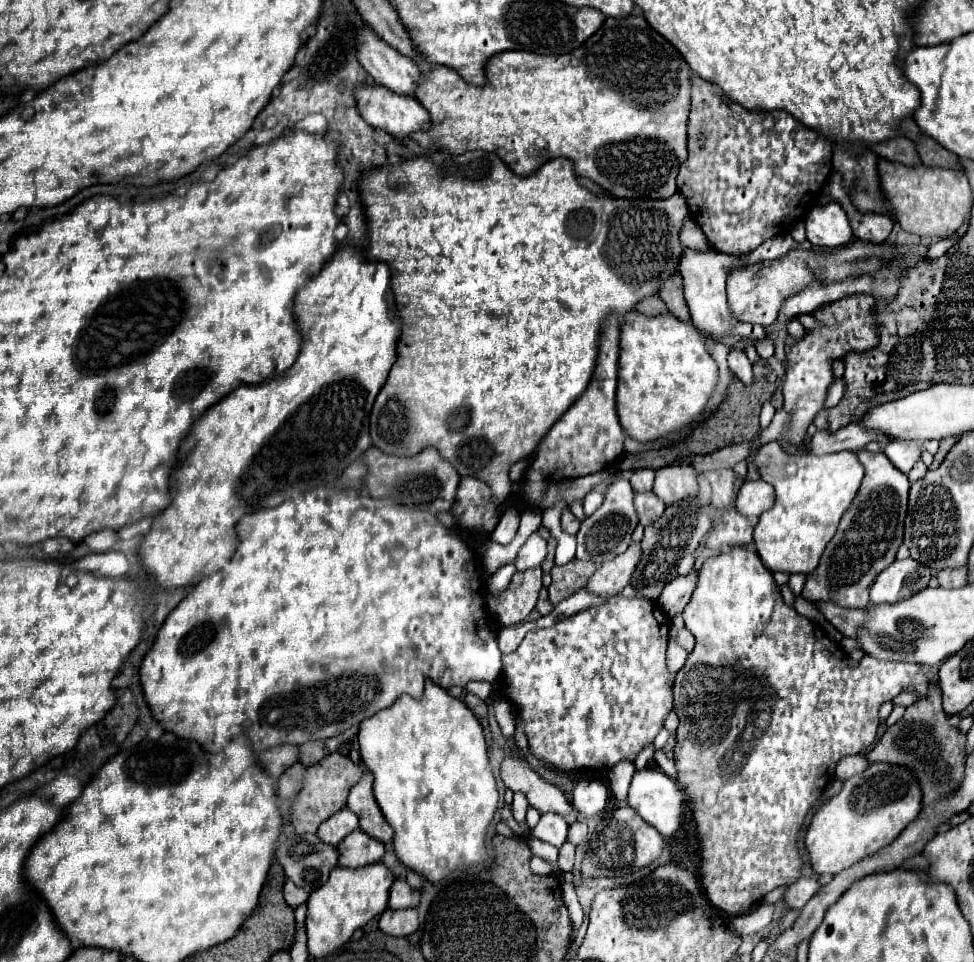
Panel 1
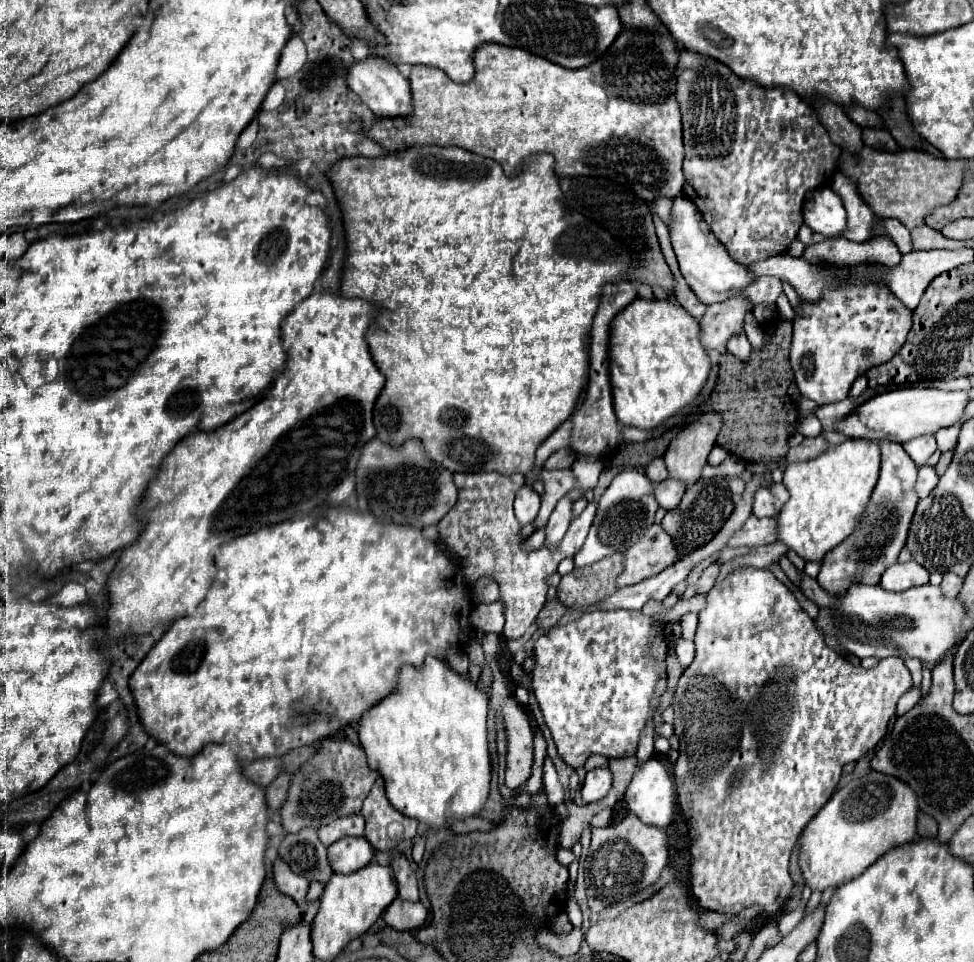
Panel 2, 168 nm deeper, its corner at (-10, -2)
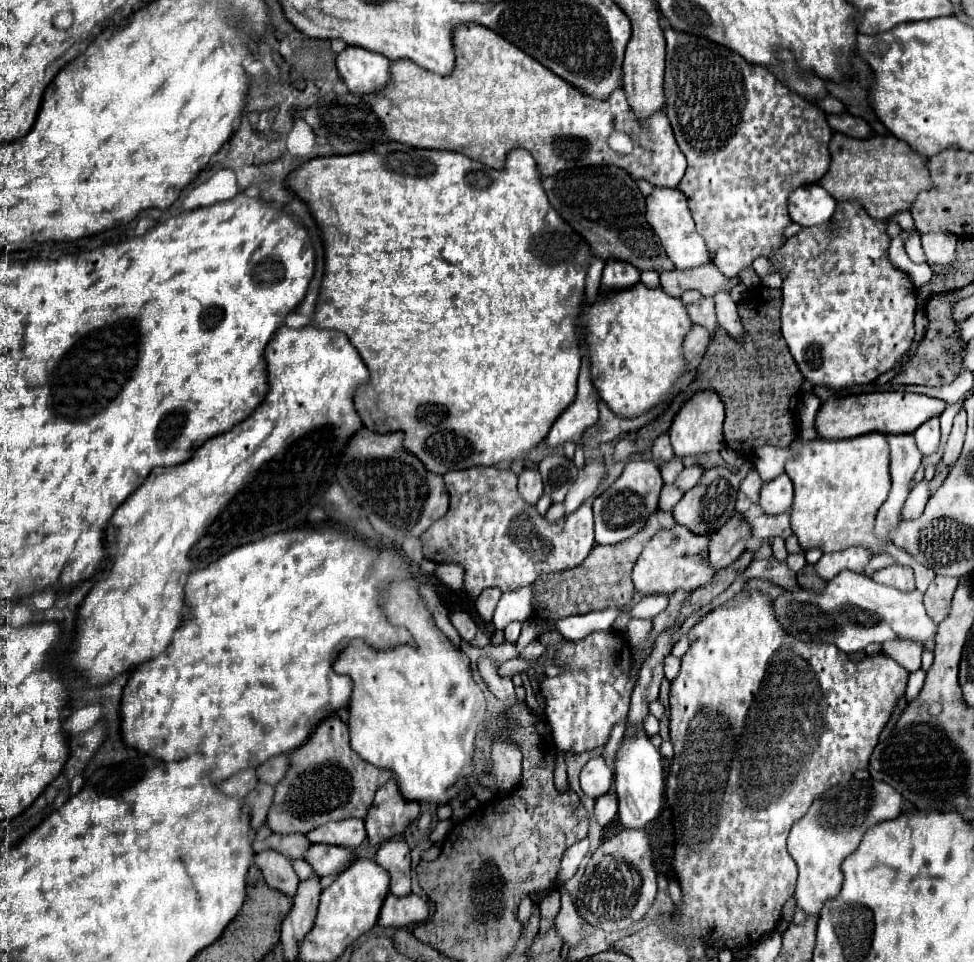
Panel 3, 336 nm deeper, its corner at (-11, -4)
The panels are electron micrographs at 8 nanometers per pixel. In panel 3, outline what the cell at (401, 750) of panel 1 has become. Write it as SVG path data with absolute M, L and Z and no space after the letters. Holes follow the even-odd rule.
M410 582L392 584L384 598L386 600L382 600L382 606L388 620L396 626L406 626L416 640L416 648L396 646L394 650L382 652L370 648L362 640L354 640L346 652L338 656L334 670L350 676L354 682L354 694L348 708L350 744L354 752L362 756L362 760L378 768L392 770L394 778L398 780L398 790L406 800L436 806L448 804L468 788L470 778L474 776L474 738L486 716L484 692L472 678L468 656L436 628L424 600Z

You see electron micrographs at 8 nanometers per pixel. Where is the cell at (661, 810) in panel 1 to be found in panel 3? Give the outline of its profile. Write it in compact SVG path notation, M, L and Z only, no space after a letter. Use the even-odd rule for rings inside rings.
M646 732L626 734L616 754L616 794L618 794L618 818L624 828L644 828L656 820L664 806L664 766L660 752L652 746Z

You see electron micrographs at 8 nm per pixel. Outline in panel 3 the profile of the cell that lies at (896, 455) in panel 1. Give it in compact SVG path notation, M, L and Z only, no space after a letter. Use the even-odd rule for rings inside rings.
M932 418L926 424L922 424L914 432L914 440L916 440L918 450L922 452L922 456L934 454L940 446L940 422L938 422L938 418Z

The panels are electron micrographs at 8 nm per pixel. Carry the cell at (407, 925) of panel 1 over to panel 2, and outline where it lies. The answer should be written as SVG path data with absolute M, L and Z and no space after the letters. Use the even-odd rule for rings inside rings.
M395 898L383 912L383 920L387 926L395 930L415 930L421 928L427 918L427 910L421 902L407 902L401 898Z

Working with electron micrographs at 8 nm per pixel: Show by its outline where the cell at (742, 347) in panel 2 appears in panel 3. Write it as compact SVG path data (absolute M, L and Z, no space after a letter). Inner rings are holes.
M716 292L714 294L716 300L716 312L718 312L718 326L724 328L734 340L742 342L744 340L744 328L742 328L742 320L738 316L738 308L732 302L728 292Z

